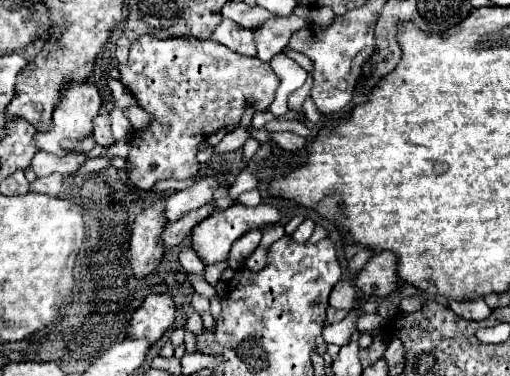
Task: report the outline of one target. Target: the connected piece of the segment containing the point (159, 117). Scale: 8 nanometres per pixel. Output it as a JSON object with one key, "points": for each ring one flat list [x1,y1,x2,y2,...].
{"points":[[149,36,139,38,137,42,131,44,127,64,117,68,121,72,121,82,137,98,139,106,153,114,151,126,143,134,139,132,131,134,133,148,129,150,127,156,127,160,133,164,133,168,129,170,129,180,141,190,151,190,159,180,193,178,199,172,197,162,199,142,203,142,205,136,213,134,219,128,241,126,241,118,247,104,251,104,255,112,269,110,275,98,275,90,279,86,277,74,269,68,269,62,241,56,237,52,231,52,227,46,197,38,167,38,167,40,157,40]]}

